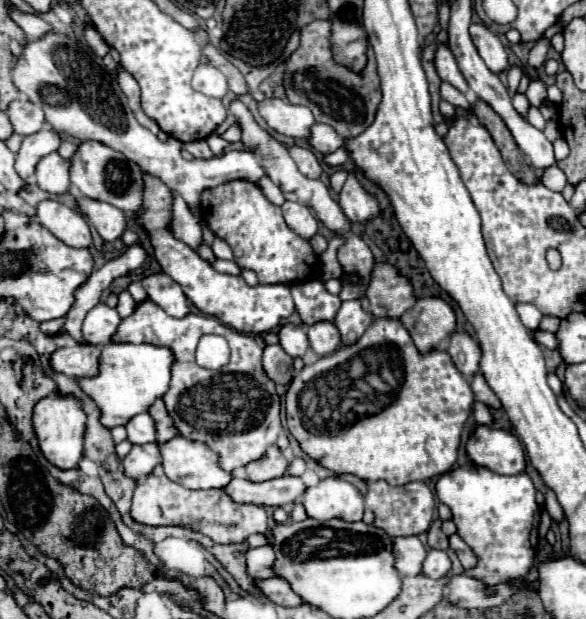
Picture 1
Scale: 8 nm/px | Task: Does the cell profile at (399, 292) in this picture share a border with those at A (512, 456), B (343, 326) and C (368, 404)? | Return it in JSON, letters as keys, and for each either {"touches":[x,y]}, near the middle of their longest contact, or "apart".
{"A":"apart","B":{"touches":[371,312]},"C":{"touches":[387,316]}}

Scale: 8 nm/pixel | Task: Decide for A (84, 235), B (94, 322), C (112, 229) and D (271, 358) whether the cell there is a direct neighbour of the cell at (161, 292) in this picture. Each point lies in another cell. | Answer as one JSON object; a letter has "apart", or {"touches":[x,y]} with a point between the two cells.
{"A":"apart","B":"apart","C":"apart","D":"apart"}

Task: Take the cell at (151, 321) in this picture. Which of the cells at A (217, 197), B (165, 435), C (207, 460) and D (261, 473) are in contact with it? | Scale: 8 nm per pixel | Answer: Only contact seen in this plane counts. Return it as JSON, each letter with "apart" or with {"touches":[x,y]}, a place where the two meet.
{"A":"apart","B":{"touches":[171,416]},"C":{"touches":[211,448]},"D":{"touches":[260,456]}}

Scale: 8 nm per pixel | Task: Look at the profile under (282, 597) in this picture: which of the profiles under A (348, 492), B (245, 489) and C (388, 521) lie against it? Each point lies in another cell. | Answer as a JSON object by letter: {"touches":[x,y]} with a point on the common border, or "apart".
{"A":"apart","B":"apart","C":"apart"}

